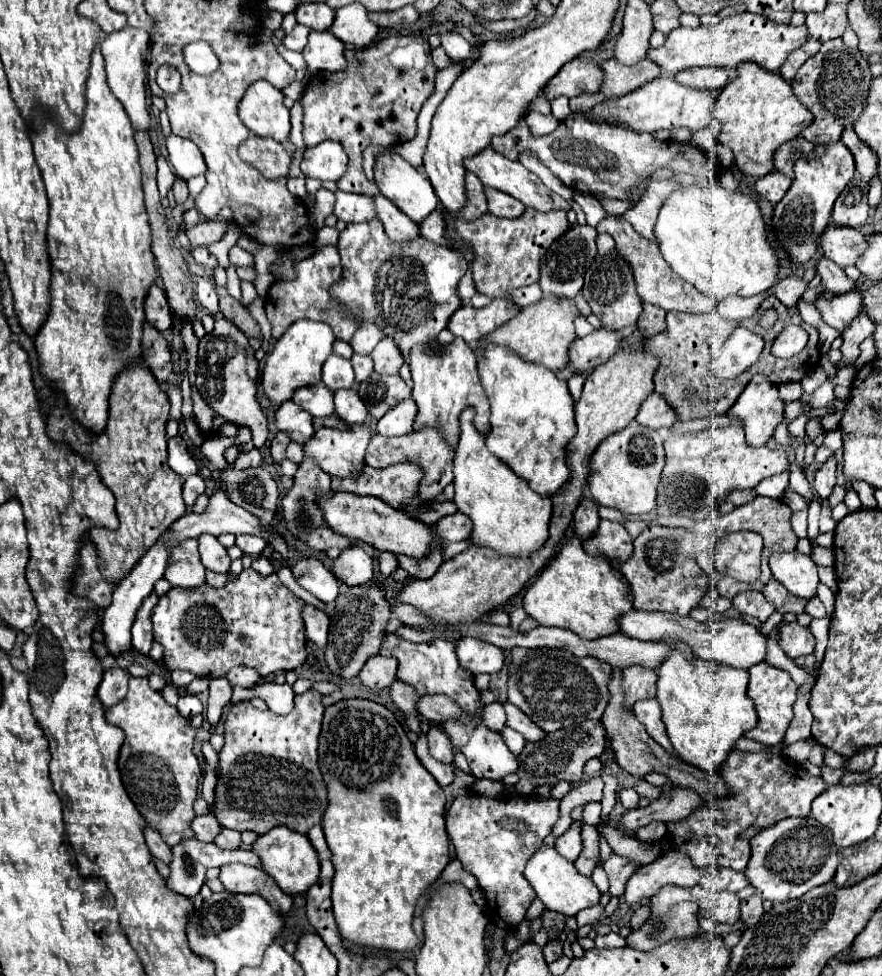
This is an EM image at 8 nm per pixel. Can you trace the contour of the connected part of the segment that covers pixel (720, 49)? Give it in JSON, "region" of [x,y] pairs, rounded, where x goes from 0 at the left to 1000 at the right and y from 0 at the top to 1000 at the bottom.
{"region":[[[840,13],[817,19],[817,24],[811,28],[799,28],[799,26],[793,26],[790,30],[768,28],[756,36],[754,44],[745,50],[738,50],[734,58],[761,77],[781,69],[833,71],[838,65],[845,63],[854,63],[870,73],[883,73],[890,58],[904,48],[908,48],[910,42],[913,42],[913,26],[888,28],[883,24],[867,19],[865,15]]]}

